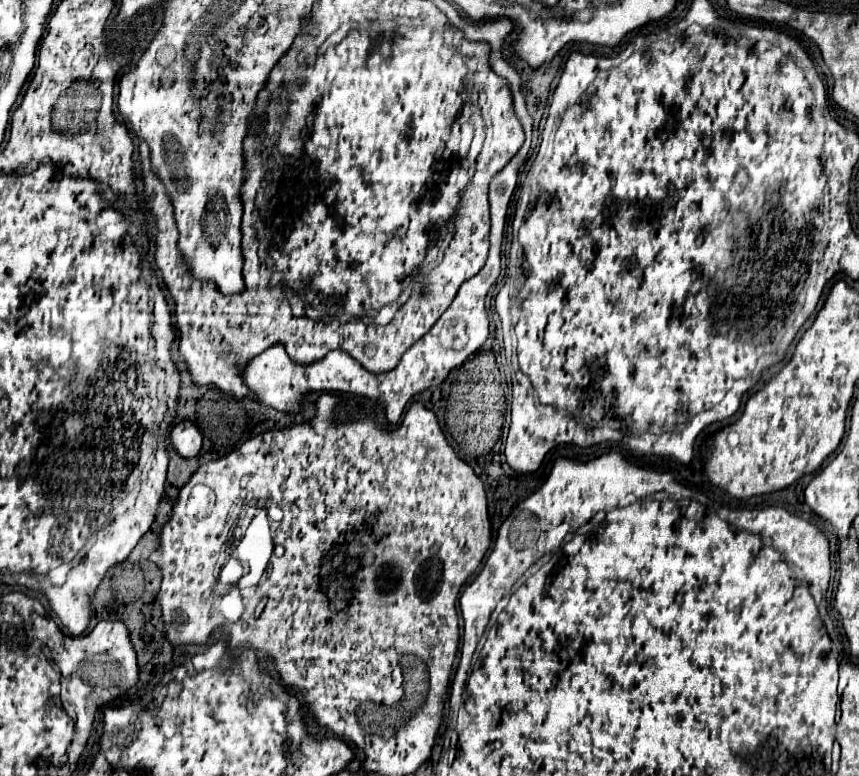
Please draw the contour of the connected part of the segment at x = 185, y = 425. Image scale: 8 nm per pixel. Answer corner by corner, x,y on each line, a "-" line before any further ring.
179,421
171,429
169,439
171,439
173,447
179,451
179,455
183,455
183,457
195,457
203,443
201,431
191,421

